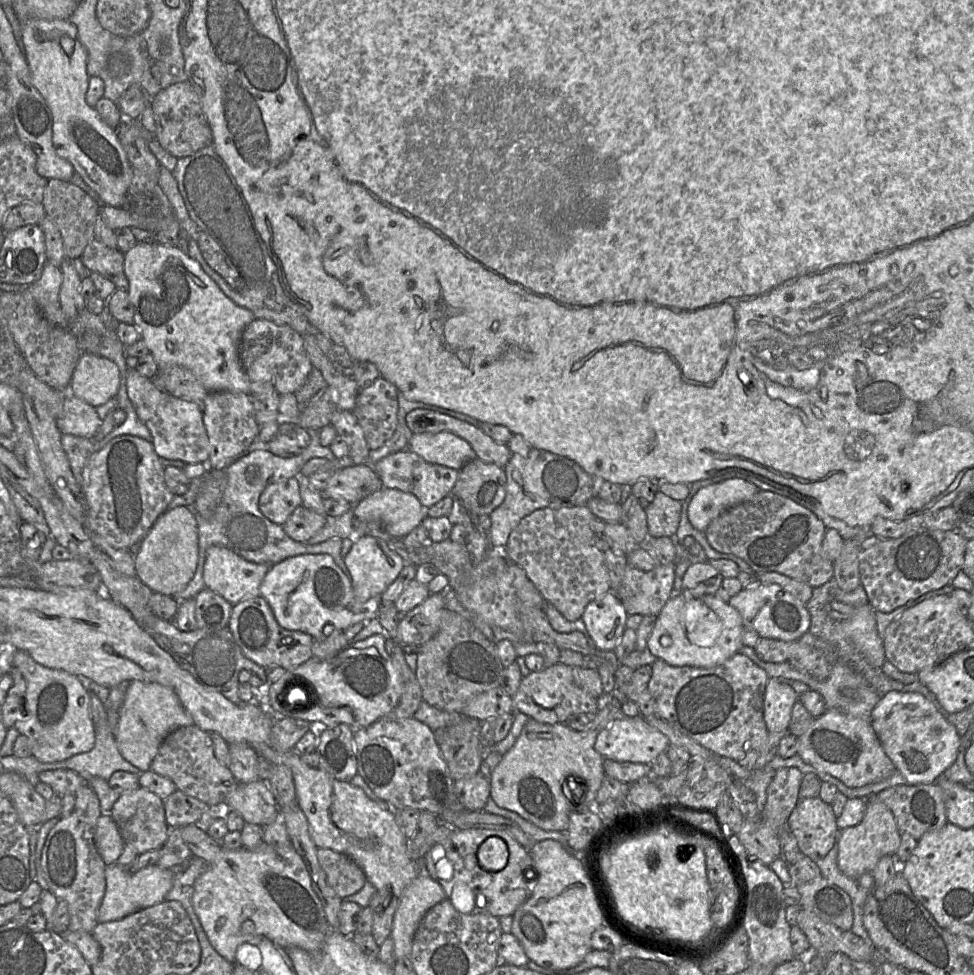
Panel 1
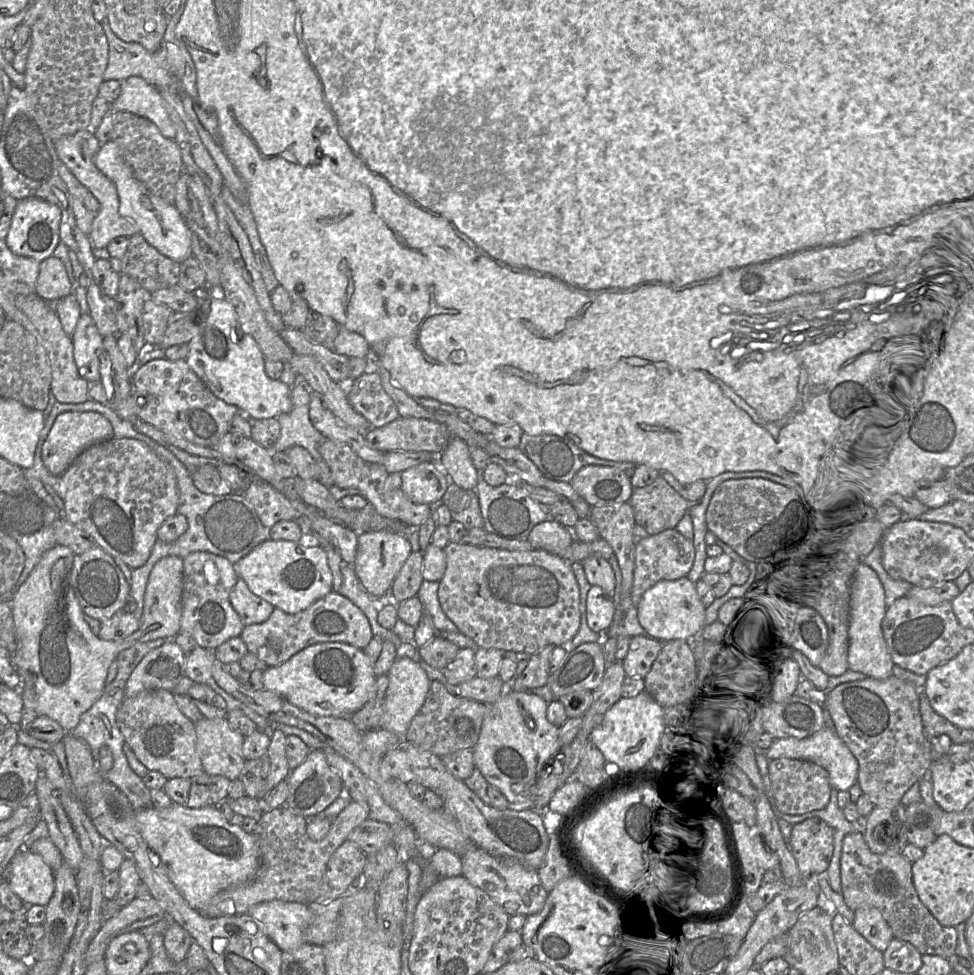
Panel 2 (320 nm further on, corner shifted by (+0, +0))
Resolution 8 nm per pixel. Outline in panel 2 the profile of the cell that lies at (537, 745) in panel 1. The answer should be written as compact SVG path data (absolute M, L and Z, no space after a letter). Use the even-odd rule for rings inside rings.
M505 691L495 703L488 706L479 738L472 747L475 767L481 771L489 784L497 787L506 796L512 808L532 808L532 786L546 762L561 750L559 727L547 720L547 705L543 698L531 692Z

